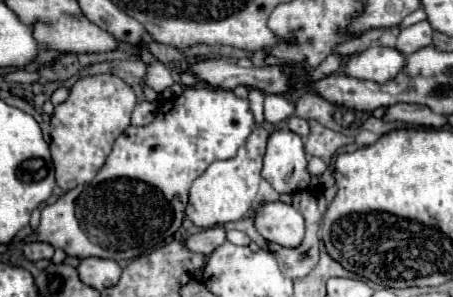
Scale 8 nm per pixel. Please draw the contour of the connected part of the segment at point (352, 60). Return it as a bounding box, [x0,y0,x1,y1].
[345,46,405,82]

